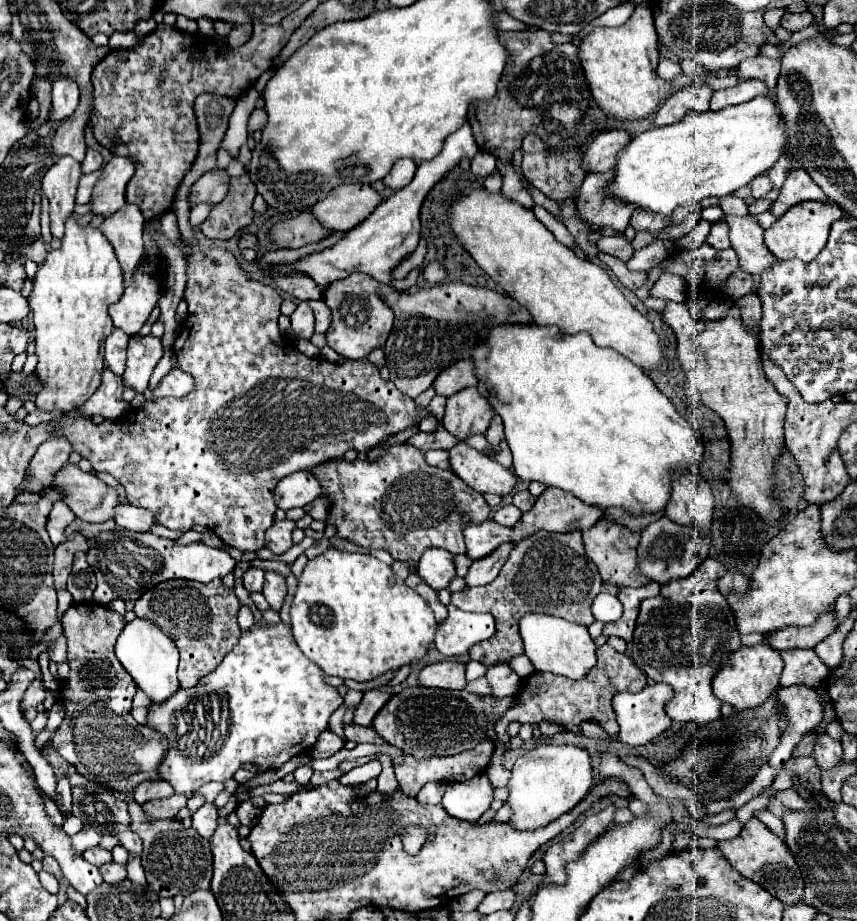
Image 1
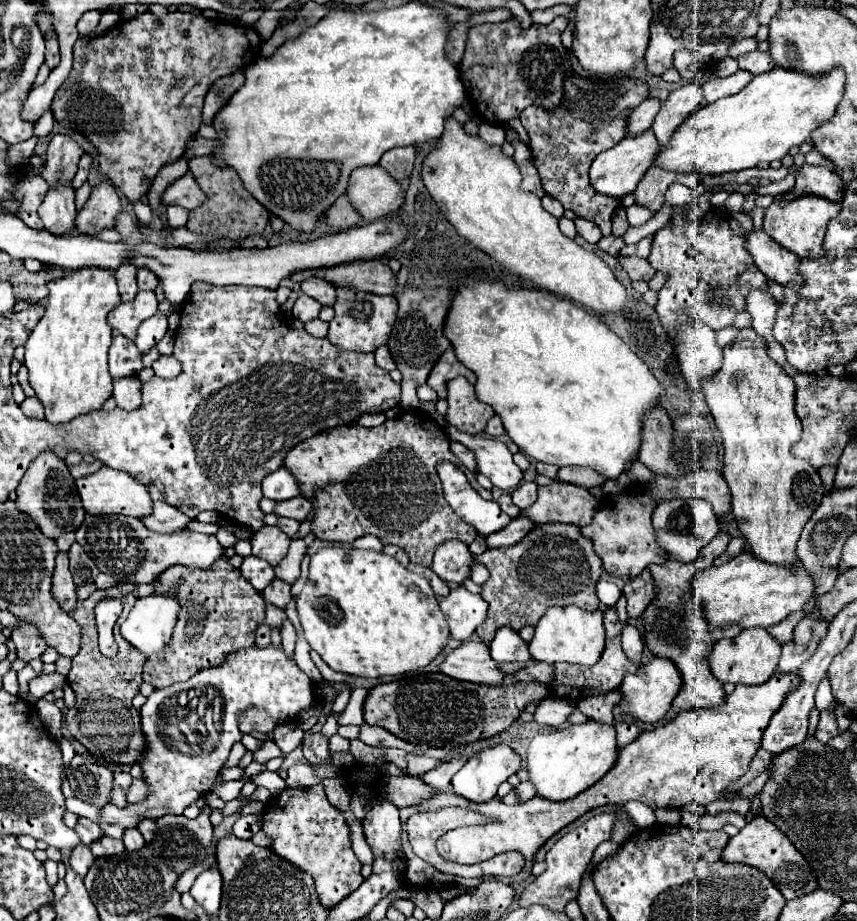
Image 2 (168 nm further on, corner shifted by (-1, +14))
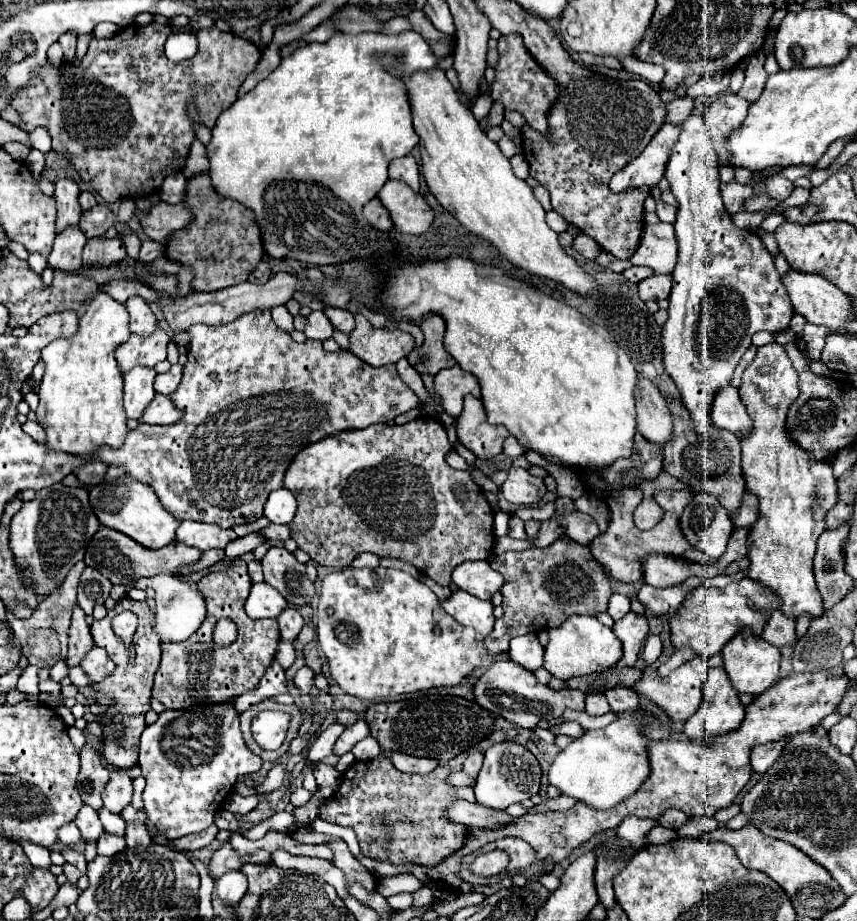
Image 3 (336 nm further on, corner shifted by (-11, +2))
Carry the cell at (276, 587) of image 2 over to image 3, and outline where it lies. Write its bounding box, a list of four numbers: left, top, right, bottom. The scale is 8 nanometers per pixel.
[277,607,303,641]

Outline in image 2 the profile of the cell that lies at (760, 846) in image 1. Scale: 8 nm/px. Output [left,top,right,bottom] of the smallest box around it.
[723,815,819,901]

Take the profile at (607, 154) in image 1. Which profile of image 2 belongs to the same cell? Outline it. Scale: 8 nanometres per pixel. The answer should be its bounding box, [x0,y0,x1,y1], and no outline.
[627,99,663,135]

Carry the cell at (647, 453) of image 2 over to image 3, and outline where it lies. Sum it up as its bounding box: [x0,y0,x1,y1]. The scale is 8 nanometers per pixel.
[637,379,673,447]

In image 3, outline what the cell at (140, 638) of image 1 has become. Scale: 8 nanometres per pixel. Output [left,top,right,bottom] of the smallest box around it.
[130,573,205,643]

